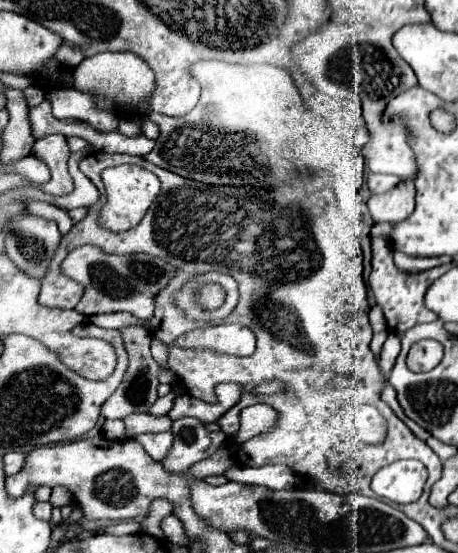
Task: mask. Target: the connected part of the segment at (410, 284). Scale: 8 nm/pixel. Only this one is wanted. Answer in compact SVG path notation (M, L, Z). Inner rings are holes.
M373 237L371 241L372 260L371 273L368 278L368 287L375 295L375 301L383 307L385 319L389 323L389 329L405 333L407 329L421 325L421 317L425 317L425 323L435 321L437 315L433 315L433 311L429 311L423 303L423 295L427 291L427 287L441 277L441 271L421 271L421 273L405 273L401 269L397 269L397 265L393 263L393 247L391 243L387 243L385 239L380 237Z

